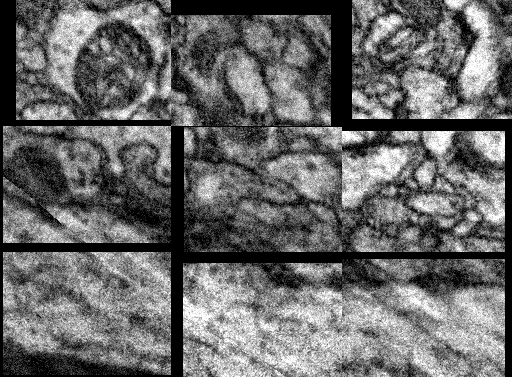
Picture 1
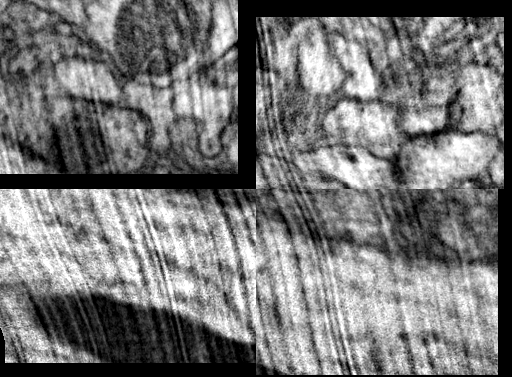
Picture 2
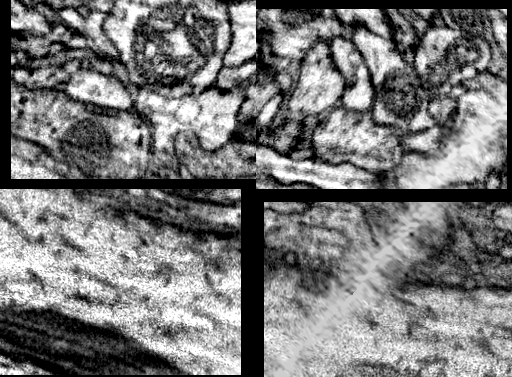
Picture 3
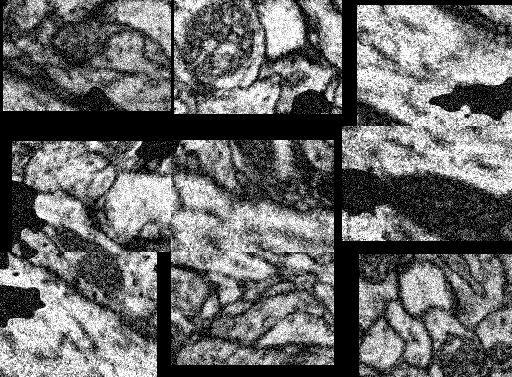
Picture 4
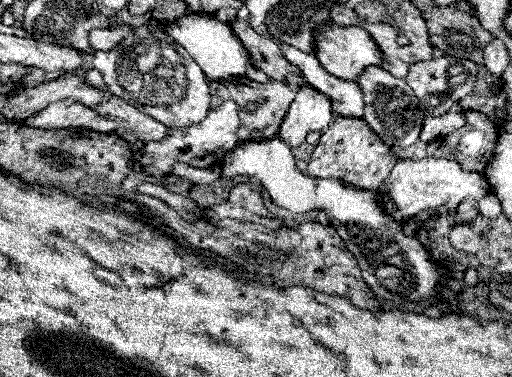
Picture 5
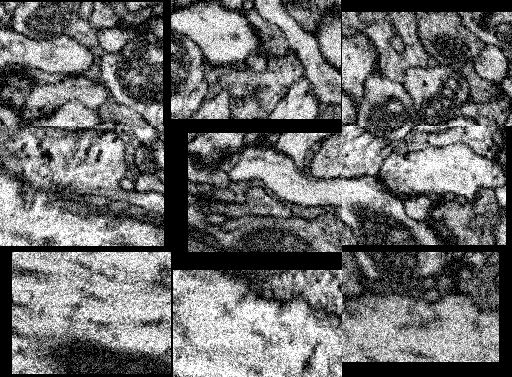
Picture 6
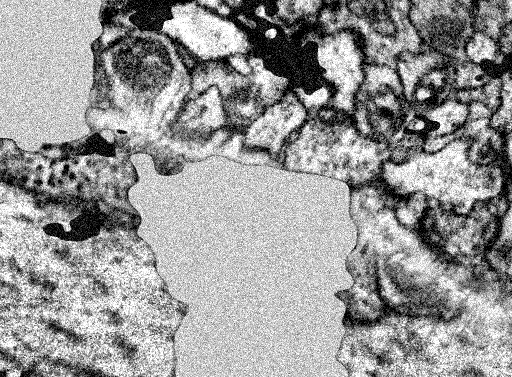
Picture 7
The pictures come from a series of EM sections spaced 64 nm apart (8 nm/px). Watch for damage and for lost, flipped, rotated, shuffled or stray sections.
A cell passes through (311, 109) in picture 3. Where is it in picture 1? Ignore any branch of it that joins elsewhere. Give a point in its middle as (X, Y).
(244, 74)

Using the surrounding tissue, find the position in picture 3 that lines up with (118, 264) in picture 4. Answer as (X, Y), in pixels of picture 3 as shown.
(104, 134)

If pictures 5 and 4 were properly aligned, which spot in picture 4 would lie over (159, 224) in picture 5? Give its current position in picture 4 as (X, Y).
(33, 80)

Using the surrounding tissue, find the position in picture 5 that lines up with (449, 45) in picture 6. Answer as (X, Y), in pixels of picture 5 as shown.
(455, 40)

